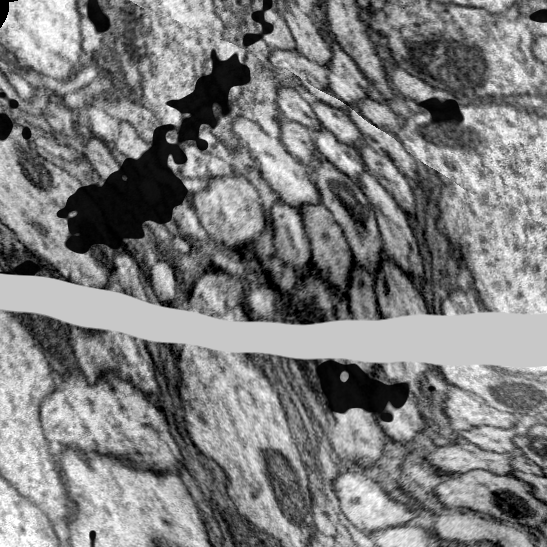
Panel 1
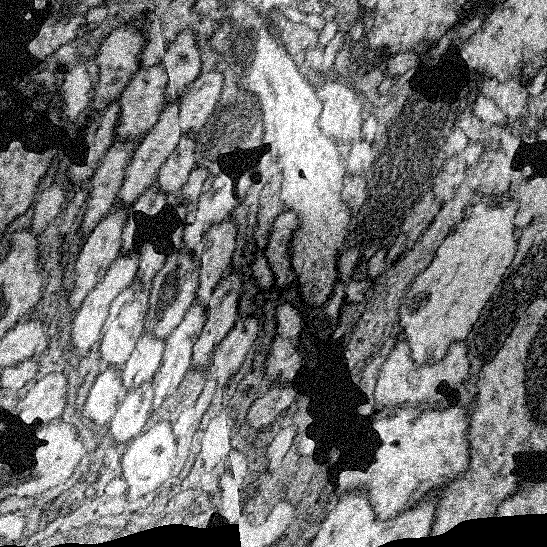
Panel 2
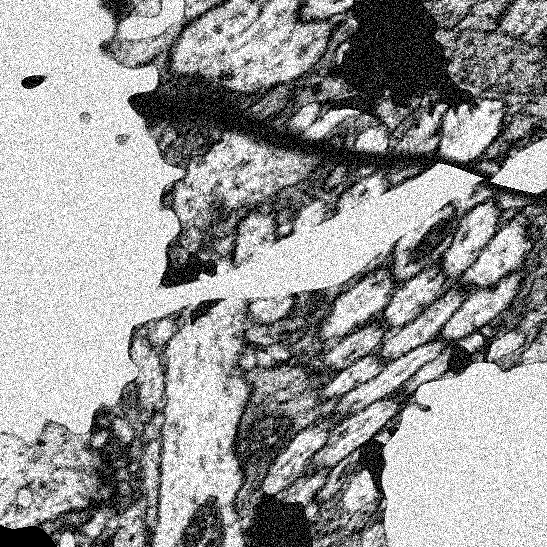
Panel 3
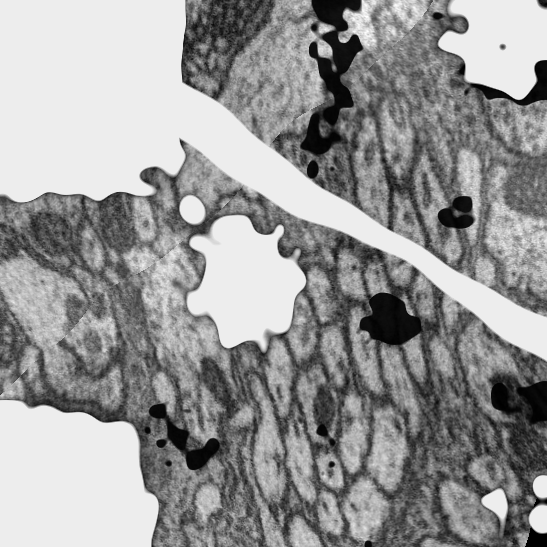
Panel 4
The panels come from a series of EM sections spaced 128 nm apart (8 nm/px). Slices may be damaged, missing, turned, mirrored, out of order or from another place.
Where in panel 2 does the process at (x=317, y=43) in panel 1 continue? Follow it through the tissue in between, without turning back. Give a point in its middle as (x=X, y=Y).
(x=144, y=98)

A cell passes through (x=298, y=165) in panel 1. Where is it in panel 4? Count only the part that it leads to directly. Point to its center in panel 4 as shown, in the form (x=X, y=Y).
(x=280, y=371)

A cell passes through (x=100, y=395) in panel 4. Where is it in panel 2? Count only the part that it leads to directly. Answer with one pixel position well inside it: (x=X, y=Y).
(x=401, y=381)

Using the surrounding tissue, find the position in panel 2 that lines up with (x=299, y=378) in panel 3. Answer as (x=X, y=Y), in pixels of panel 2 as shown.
(x=218, y=195)

